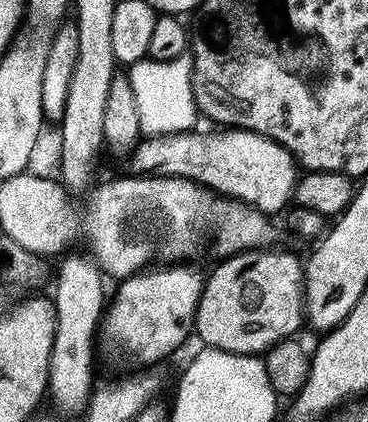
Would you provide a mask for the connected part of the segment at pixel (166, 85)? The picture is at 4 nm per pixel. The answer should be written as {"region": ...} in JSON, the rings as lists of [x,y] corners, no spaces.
{"region":[[[183,56],[171,62],[135,62],[129,67],[128,77],[135,94],[139,128],[143,135],[178,134],[181,130],[195,129],[197,122],[194,121],[200,117],[200,111],[194,103],[194,80],[189,57]]]}

